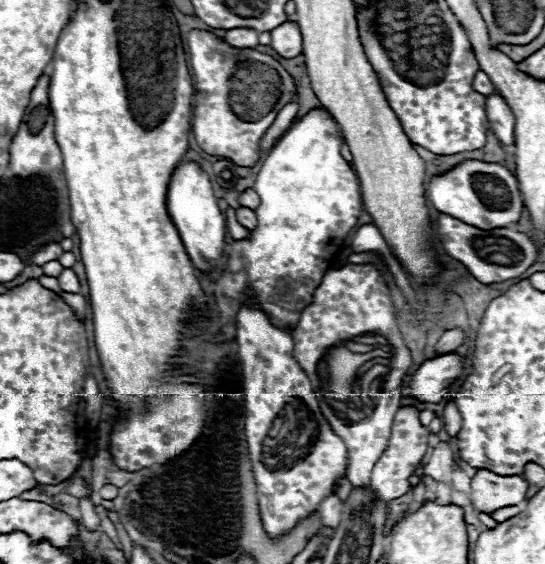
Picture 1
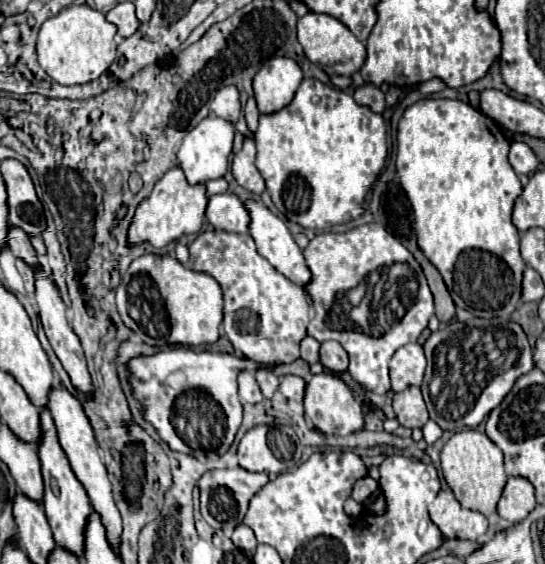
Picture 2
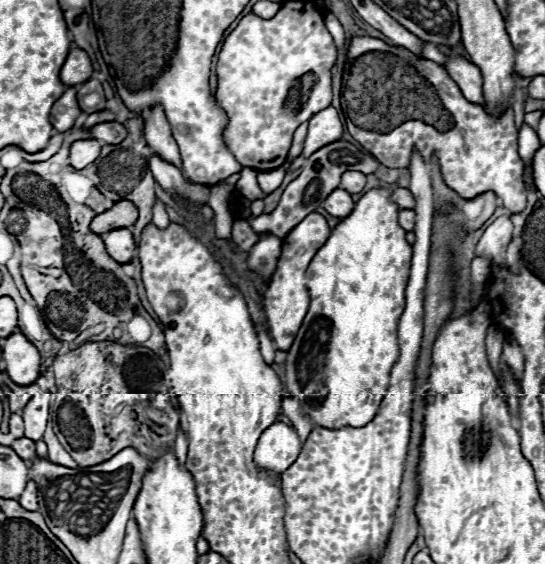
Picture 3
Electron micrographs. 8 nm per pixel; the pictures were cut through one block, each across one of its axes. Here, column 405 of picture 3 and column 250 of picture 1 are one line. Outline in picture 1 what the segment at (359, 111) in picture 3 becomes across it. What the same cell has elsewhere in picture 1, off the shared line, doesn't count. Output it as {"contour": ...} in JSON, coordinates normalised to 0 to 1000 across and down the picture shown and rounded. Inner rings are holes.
{"contour":[[[378,53],[345,57],[345,89],[356,149],[352,234],[363,259],[382,277],[418,280],[437,294],[462,298],[477,280],[477,248],[506,213],[484,206],[543,177],[543,152],[532,128],[503,99],[466,85],[426,85]],[[422,184],[440,184],[444,209],[426,199]]]}

